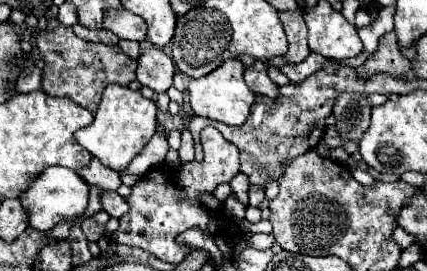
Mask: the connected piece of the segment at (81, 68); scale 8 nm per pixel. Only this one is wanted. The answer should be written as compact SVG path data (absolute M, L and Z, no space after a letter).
M59 25L53 31L45 29L35 36L39 53L45 59L41 91L45 91L51 97L67 95L81 107L95 113L97 105L101 101L101 93L109 83L129 85L131 81L135 81L137 61L127 57L119 45L93 43L93 41L85 41L85 39L83 41L75 39L75 45L71 45L69 35L75 35L73 29Z

